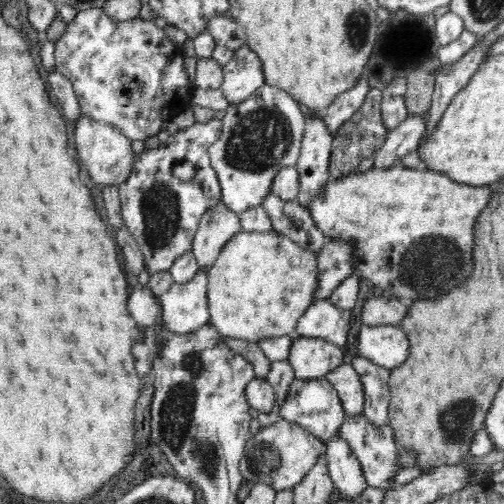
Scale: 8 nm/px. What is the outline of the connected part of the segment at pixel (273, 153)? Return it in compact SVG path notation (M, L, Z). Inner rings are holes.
M266 82L244 102L229 104L227 107L226 116L221 120L222 134L210 146L208 156L218 175L221 200L240 216L248 208L262 204L266 193L271 190L273 178L282 167L297 164L305 131L305 116L300 110L300 102L296 101L288 91L270 86Z

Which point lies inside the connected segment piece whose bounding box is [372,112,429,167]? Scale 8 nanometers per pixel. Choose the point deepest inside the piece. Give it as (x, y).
(400, 140)

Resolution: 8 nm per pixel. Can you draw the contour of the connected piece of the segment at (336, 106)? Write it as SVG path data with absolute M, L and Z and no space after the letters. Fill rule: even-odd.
M360 76L351 89L340 93L335 101L328 106L324 120L332 136L342 126L342 123L350 120L353 114L360 110L367 92L370 90L368 83L366 78Z

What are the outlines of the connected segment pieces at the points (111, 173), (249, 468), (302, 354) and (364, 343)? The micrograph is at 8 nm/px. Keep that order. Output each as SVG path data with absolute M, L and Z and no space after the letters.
M81 115L78 122L75 123L74 136L78 160L88 168L94 182L104 187L119 186L128 178L135 156L132 151L132 141L120 133L112 123L102 123L89 116Z
M280 419L266 428L261 428L259 433L248 439L239 470L243 479L254 485L268 484L277 492L293 490L316 465L324 450L326 450L324 442L308 429L296 422Z
M293 337L287 360L296 379L319 379L340 366L343 349L323 338Z
M362 325L358 340L359 354L386 369L392 370L408 358L409 340L401 326Z

